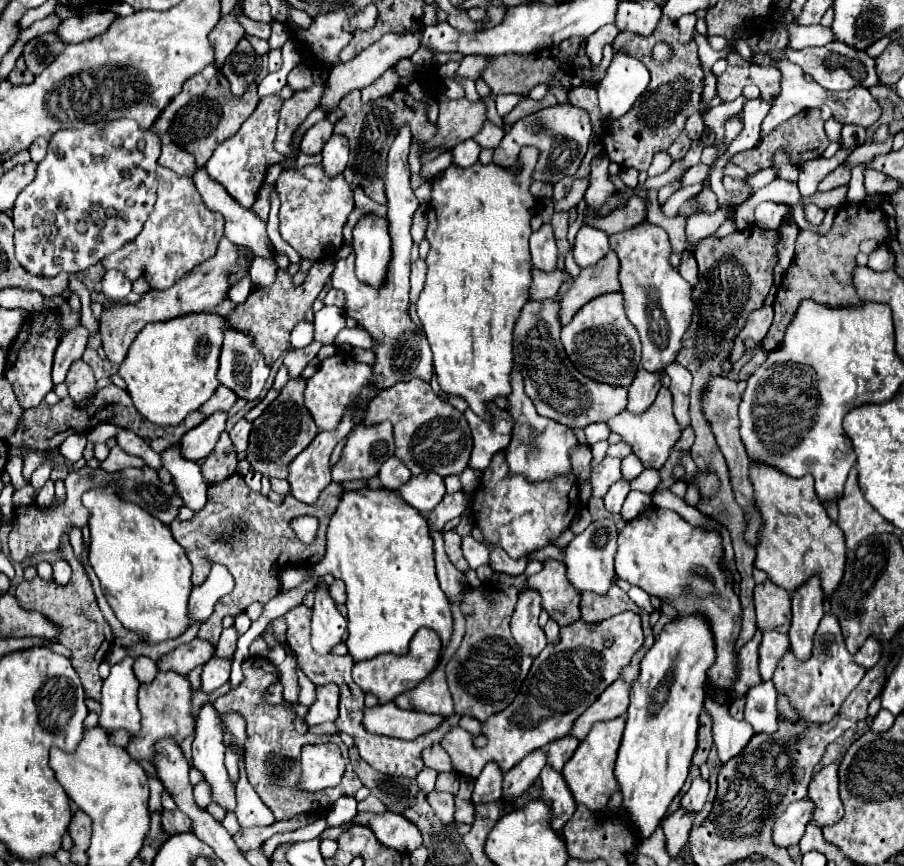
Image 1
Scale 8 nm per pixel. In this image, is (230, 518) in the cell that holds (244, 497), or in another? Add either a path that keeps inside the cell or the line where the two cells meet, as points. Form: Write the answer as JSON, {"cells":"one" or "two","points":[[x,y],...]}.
{"cells":"one","points":[[235,506]]}

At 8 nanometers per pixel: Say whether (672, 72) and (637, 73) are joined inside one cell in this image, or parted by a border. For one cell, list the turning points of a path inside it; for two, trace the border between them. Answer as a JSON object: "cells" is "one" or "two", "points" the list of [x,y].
{"cells":"two","points":[[607,129],[630,110],[634,102],[649,86],[651,80],[650,71],[640,60],[614,53]]}

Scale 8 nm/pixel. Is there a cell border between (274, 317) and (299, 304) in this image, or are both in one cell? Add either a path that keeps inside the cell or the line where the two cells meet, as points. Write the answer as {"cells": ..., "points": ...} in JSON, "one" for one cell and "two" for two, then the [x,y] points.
{"cells":"one","points":[[289,313]]}

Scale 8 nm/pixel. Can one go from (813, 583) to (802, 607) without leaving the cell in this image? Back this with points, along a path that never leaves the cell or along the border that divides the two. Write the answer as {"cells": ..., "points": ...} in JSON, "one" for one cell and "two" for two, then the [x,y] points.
{"cells":"one","points":[[809,595]]}

